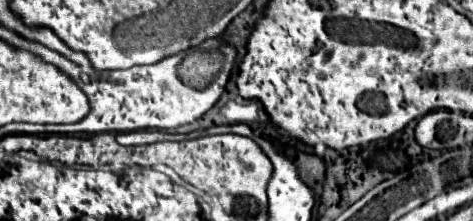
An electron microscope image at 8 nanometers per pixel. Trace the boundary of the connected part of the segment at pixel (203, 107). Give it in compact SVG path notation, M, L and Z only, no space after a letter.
M177 54L157 62L155 66L135 66L131 70L121 70L121 72L95 72L89 66L85 66L85 70L79 70L83 68L81 62L73 64L73 60L71 62L67 58L61 60L63 62L61 70L65 70L71 76L71 80L75 80L77 86L81 86L83 94L89 98L89 114L81 122L53 126L53 132L97 134L97 132L133 132L147 128L167 130L195 122L219 100L219 96L225 90L225 78L221 76L207 88L195 90L177 76L177 66L181 60L183 54Z

